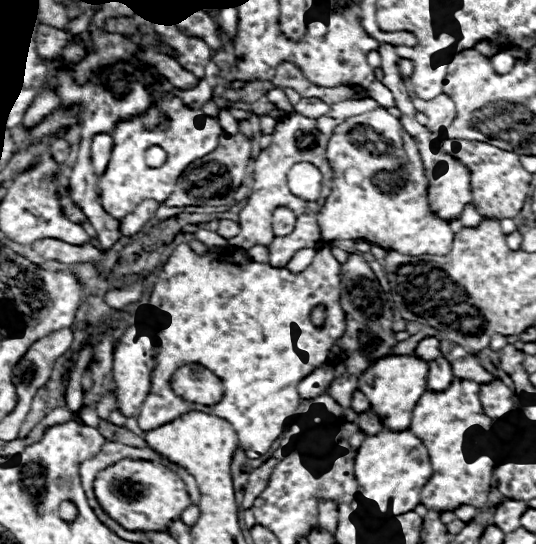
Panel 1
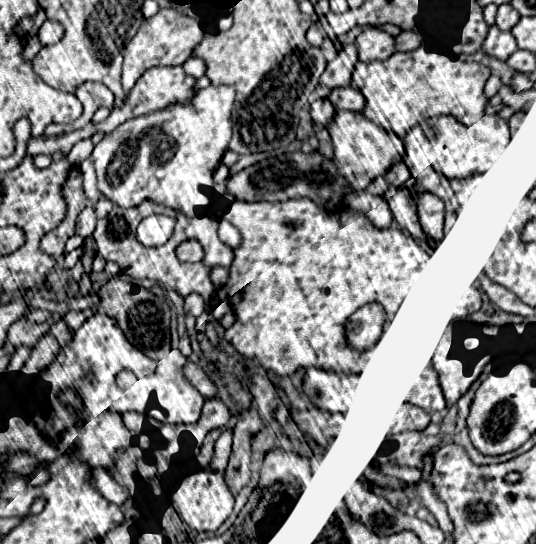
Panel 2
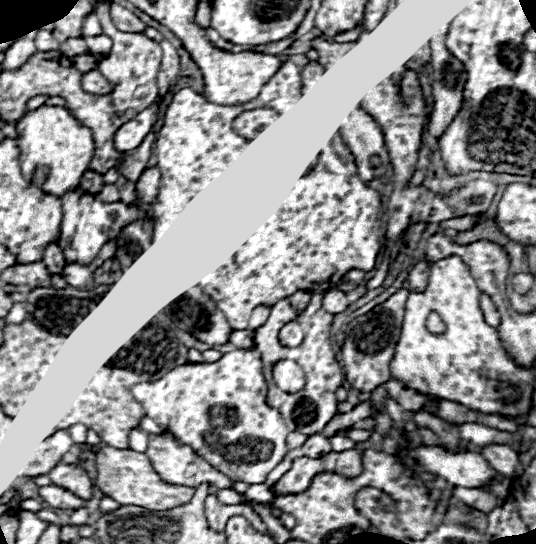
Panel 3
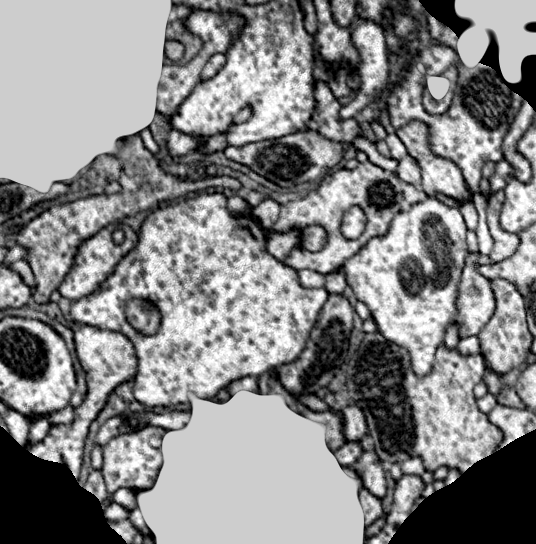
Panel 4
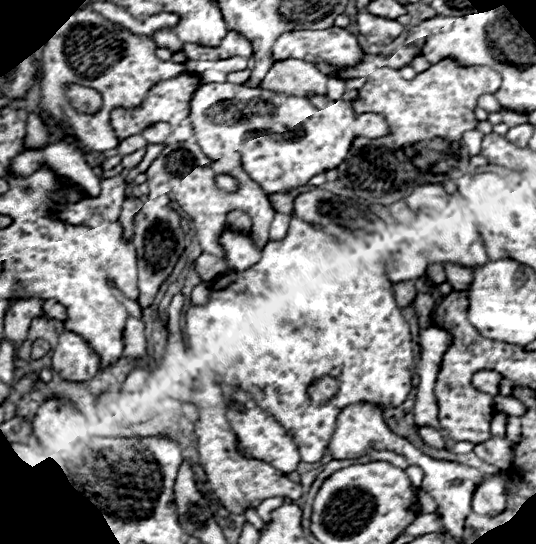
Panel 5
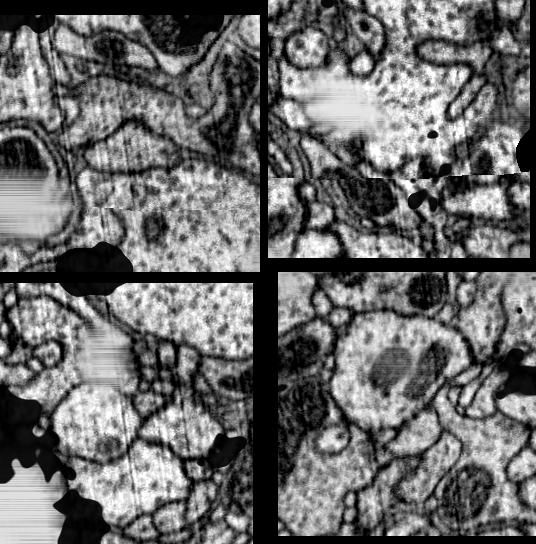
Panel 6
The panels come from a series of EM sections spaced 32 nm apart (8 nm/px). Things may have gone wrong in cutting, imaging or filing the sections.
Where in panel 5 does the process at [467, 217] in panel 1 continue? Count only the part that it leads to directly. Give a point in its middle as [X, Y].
[336, 86]

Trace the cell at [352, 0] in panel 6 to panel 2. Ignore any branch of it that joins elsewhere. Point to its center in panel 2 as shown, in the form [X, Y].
[102, 481]

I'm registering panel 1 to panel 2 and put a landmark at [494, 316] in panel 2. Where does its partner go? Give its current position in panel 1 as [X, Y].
[238, 471]

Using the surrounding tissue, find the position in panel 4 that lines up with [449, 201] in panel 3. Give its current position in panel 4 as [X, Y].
[127, 150]

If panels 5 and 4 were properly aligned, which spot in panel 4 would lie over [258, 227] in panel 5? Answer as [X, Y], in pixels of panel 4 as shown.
[311, 257]

